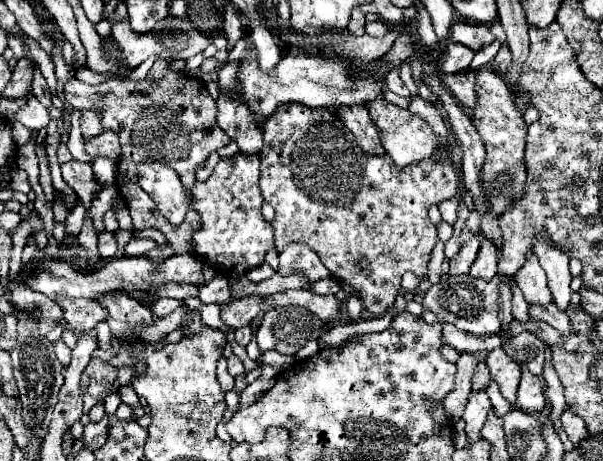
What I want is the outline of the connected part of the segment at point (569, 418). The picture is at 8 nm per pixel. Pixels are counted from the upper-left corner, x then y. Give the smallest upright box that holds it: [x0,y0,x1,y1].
[560,411,587,443]

